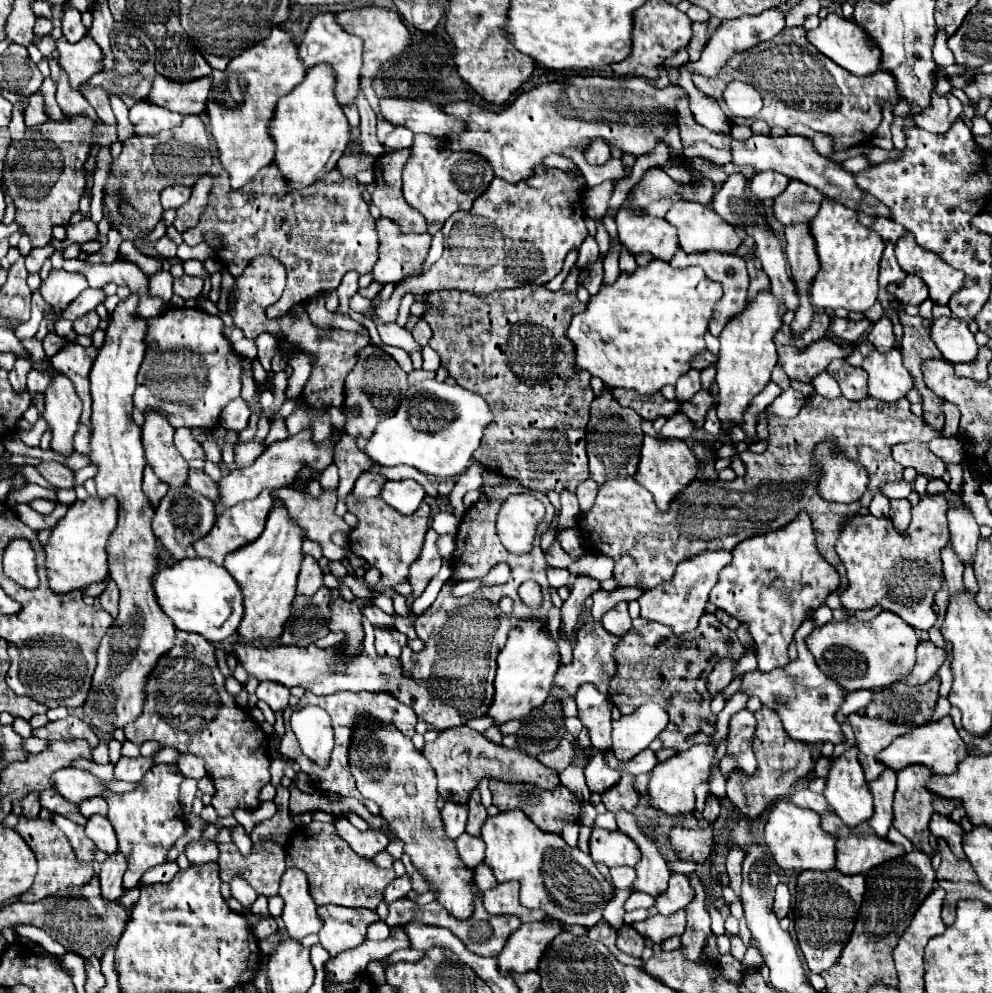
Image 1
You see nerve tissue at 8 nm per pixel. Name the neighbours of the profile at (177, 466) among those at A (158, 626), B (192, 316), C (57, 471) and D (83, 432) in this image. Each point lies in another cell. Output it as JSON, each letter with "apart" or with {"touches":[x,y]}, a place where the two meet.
{"A":{"touches":[142,446]},"B":{"touches":[162,416]},"C":"apart","D":"apart"}

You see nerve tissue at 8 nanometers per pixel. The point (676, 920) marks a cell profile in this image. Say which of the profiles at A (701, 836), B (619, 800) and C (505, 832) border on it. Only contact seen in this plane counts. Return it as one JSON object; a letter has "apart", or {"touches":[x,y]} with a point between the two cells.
{"A":"apart","B":"apart","C":"apart"}

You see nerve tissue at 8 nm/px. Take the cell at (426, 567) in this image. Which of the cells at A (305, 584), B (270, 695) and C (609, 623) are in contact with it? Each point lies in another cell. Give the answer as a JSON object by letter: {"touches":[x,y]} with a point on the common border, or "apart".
{"A":"apart","B":"apart","C":"apart"}

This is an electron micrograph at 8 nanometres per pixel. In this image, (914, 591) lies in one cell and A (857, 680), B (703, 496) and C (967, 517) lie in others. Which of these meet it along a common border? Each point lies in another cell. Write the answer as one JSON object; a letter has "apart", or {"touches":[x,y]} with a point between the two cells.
{"A":{"touches":[902,619]},"B":{"touches":[837,552]},"C":{"touches":[947,523]}}

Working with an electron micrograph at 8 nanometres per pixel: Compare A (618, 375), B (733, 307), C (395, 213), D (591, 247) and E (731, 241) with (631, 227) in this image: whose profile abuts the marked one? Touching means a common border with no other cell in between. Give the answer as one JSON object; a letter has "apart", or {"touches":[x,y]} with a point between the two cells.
{"A":{"touches":[661,259]},"B":{"touches":[673,254]},"C":"apart","D":"apart","E":{"touches":[674,228]}}

